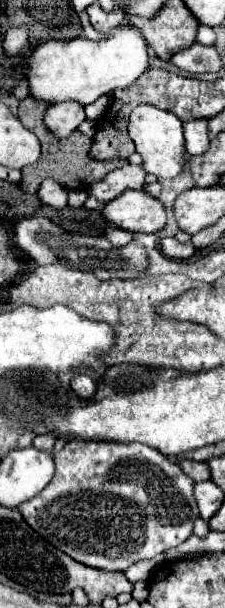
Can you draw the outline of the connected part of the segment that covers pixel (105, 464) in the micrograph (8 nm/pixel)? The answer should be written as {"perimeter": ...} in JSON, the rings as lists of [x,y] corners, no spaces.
{"perimeter":[[[67,442],[61,452],[53,454],[53,462],[53,480],[43,488],[43,492],[19,506],[19,512],[37,534],[77,562],[97,570],[123,572],[139,560],[155,558],[163,550],[179,546],[193,532],[193,520],[199,516],[193,498],[195,482],[155,448],[139,442]]]}

